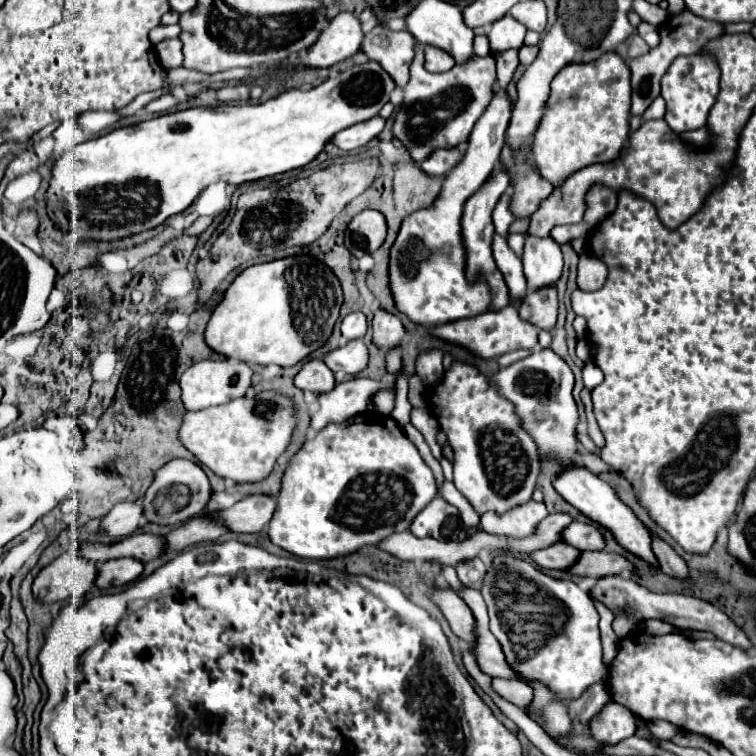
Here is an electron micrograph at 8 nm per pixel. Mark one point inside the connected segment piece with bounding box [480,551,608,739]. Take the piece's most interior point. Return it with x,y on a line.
549,633

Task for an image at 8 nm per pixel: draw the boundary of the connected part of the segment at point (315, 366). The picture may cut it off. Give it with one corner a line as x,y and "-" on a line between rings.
312,359
300,369
300,373
294,379
294,385
302,391
328,393
328,391
332,391
336,381
334,381
334,373
326,367
324,361

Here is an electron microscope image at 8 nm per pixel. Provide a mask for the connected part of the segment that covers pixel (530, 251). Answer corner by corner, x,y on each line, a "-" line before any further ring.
526,237
524,255
524,277
528,279
528,291
538,291
540,287
556,285
562,275
562,251
554,239

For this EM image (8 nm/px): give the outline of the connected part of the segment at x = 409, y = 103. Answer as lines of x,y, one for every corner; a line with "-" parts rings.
416,43
416,55
414,55
414,61
410,67
410,81
404,85
404,103
402,103
400,111
396,113
394,127
392,127
394,139
398,139
410,151
410,157
416,163
422,163
424,159
428,159
436,149
454,149
454,147
466,143
474,123
478,121
478,117
486,111
488,103
492,101
494,83
496,83
496,65
490,55
488,57
474,55
474,59
470,59
464,65
454,65
448,73
432,75
424,69
424,47

